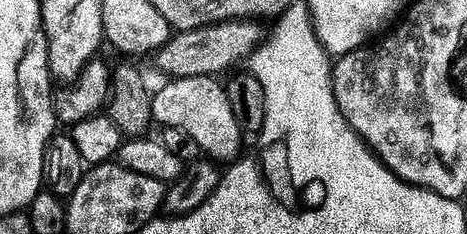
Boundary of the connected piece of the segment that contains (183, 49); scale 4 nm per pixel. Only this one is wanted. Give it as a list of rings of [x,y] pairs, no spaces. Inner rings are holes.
[[[234,20],[217,23],[200,30],[175,34],[156,54],[154,59],[160,70],[172,79],[187,79],[196,76],[216,77],[220,72],[242,61],[245,62],[261,46],[263,27],[253,20]]]

